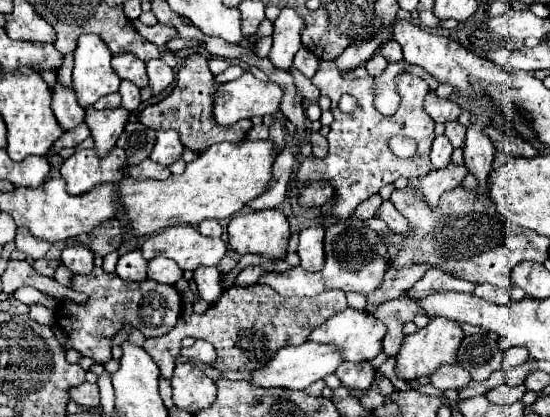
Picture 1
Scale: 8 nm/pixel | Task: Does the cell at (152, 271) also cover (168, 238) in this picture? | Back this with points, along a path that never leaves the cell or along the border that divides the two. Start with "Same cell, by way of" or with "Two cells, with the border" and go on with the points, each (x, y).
Two cells, with the border (148, 262), (158, 256), (168, 257), (169, 259), (175, 261), (175, 263), (177, 263), (177, 265), (179, 265), (179, 267), (182, 270), (184, 270)

